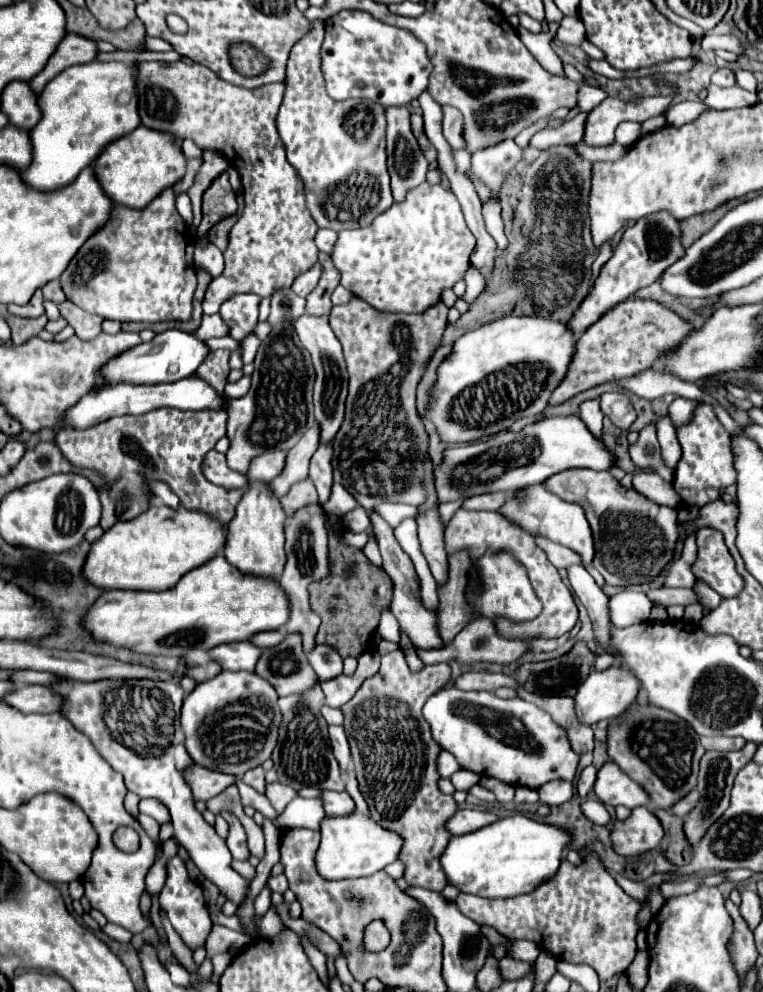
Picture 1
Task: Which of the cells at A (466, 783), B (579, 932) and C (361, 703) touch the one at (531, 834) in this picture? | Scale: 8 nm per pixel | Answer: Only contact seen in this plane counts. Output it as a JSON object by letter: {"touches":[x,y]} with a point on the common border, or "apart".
{"A":"apart","B":{"touches":[514,895]},"C":{"touches":[441,864]}}

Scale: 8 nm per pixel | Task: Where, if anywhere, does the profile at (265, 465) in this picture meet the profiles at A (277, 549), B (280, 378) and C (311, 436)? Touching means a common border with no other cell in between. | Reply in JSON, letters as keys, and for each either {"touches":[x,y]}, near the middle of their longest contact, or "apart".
{"A":{"touches":[259,481]},"B":{"touches":[252,460]},"C":{"touches":[275,477]}}

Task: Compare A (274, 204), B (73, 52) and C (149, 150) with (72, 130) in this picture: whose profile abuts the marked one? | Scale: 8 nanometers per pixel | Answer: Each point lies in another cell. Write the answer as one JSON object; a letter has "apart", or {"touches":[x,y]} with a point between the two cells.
{"A":{"touches":[136,95]},"B":{"touches":[62,71]},"C":{"touches":[112,141]}}

